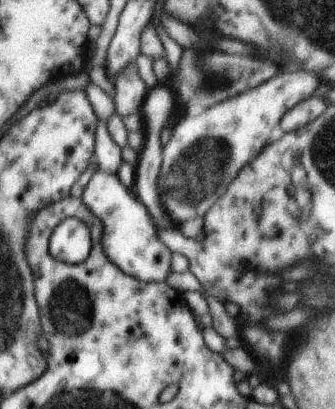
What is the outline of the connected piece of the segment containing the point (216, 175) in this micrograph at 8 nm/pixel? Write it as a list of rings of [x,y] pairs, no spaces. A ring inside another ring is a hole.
[[[305,71],[283,73],[229,101],[213,105],[211,109],[203,111],[199,117],[185,117],[175,127],[173,137],[165,147],[165,161],[163,161],[163,169],[159,177],[161,201],[173,222],[180,225],[189,219],[205,215],[209,207],[213,207],[227,193],[227,187],[239,177],[241,169],[263,151],[263,147],[271,139],[273,129],[281,123],[283,115],[291,111],[293,107],[297,107],[301,101],[309,99],[317,91],[317,87],[319,87],[319,77],[315,73],[305,73]]]

